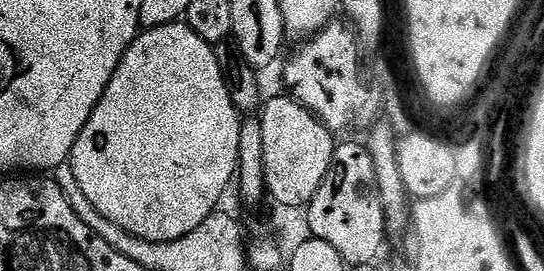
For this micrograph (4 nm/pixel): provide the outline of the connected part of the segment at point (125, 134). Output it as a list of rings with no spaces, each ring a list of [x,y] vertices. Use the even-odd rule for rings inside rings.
[[[186,21],[170,22],[164,26],[152,26],[144,29],[139,37],[133,40],[133,44],[125,52],[117,72],[113,72],[113,80],[109,80],[109,88],[101,96],[93,116],[89,116],[89,124],[81,132],[77,144],[71,150],[69,164],[77,176],[77,184],[81,184],[81,192],[85,192],[86,198],[93,203],[93,208],[113,220],[125,232],[133,232],[133,236],[141,236],[141,240],[150,242],[172,242],[197,228],[210,214],[216,213],[219,201],[227,190],[227,185],[232,185],[237,174],[239,164],[239,127],[241,115],[239,109],[233,104],[229,96],[227,79],[223,77],[221,66],[215,55],[215,46],[212,43],[201,40],[193,28],[189,28]]]

